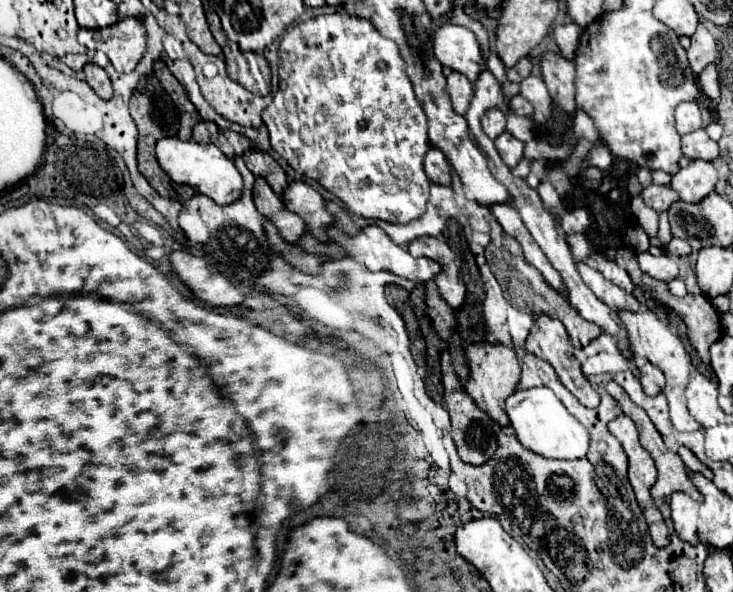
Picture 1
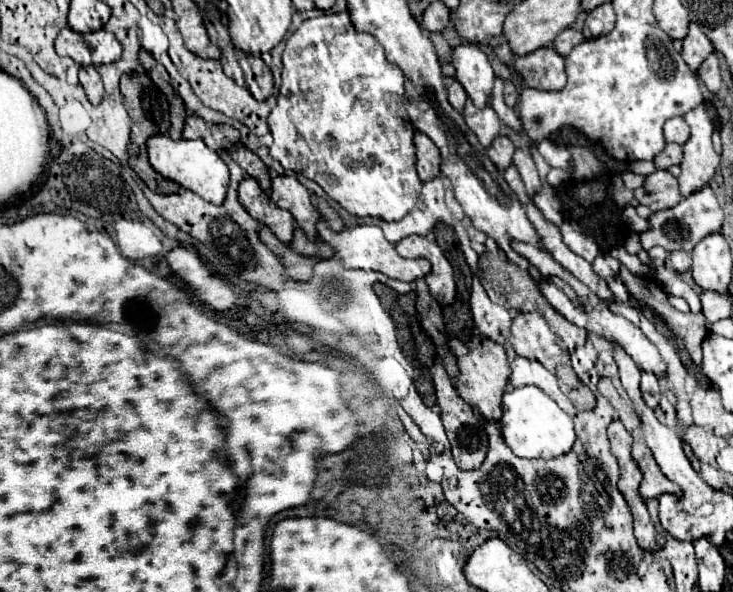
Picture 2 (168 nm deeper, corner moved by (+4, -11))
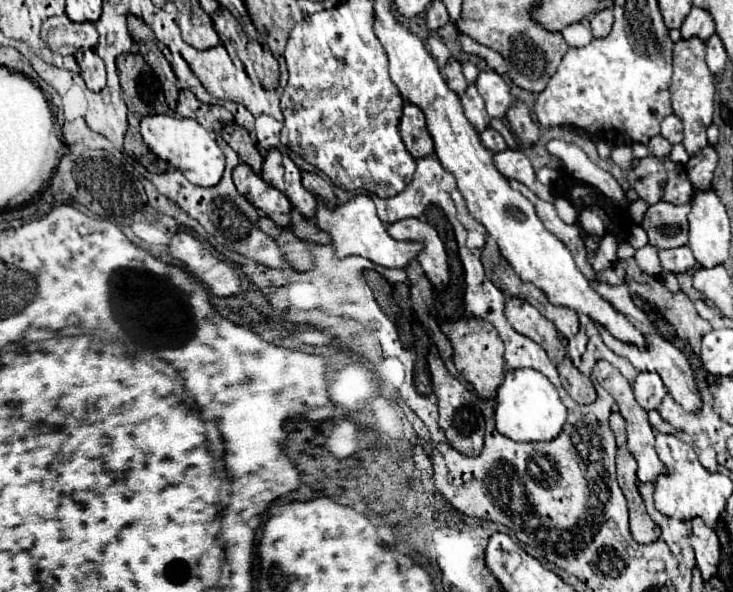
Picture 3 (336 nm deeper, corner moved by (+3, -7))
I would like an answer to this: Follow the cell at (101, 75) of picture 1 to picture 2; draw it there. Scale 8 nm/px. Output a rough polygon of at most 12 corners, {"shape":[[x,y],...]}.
{"shape":[[81,67],[79,83],[87,99],[99,105],[103,83],[95,67]]}

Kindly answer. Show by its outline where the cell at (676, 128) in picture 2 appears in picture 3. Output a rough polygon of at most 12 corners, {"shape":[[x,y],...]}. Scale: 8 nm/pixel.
{"shape":[[676,115],[662,121],[662,137],[682,143],[682,121]]}

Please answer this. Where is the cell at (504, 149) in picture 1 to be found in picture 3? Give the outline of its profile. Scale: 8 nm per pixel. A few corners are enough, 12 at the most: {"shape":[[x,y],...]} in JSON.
{"shape":[[492,127],[480,133],[482,145],[494,153],[506,149],[506,141]]}

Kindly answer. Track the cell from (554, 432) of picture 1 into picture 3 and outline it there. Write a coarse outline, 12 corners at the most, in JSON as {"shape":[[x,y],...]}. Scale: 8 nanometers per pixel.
{"shape":[[536,369],[508,371],[496,429],[550,441],[566,423],[554,385]]}

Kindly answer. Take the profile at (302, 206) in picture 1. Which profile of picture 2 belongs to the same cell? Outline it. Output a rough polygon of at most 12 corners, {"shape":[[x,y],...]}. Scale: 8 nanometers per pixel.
{"shape":[[275,177],[271,201],[311,241],[321,215],[295,177]]}

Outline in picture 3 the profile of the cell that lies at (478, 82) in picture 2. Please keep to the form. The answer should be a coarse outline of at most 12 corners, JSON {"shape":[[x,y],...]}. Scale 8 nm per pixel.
{"shape":[[482,71],[478,93],[490,117],[504,119],[516,103],[496,71]]}

